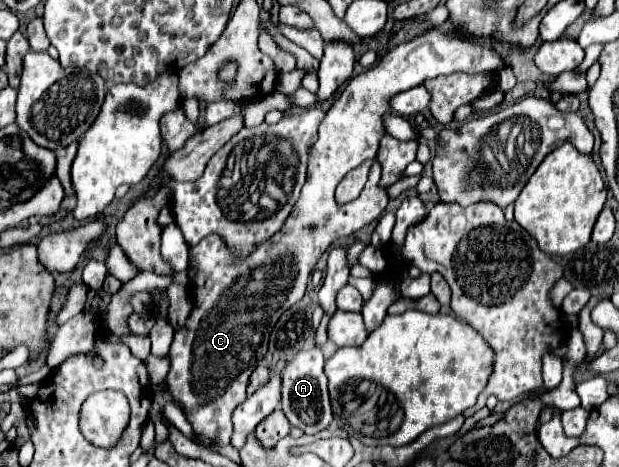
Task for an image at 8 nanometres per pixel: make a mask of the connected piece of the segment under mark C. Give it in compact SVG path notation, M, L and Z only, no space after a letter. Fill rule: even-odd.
M444 23L440 29L418 35L388 51L376 67L350 79L320 123L318 141L310 149L308 175L300 199L282 225L282 231L274 235L270 243L262 243L254 255L240 263L232 261L232 255L218 235L208 235L198 245L190 247L190 269L194 271L194 279L188 287L192 291L192 311L184 327L174 333L166 385L194 429L194 443L200 445L200 439L216 441L220 447L230 443L232 413L246 399L248 377L266 355L274 323L286 309L302 299L308 275L328 245L360 231L372 219L382 215L388 193L380 185L382 167L376 161L376 153L380 139L386 135L382 115L392 111L392 97L438 75L454 71L470 75L498 73L504 67L490 47L462 41L450 35L452 29L452 23ZM366 159L374 159L374 163L360 197L346 205L336 205L336 185L350 169Z

